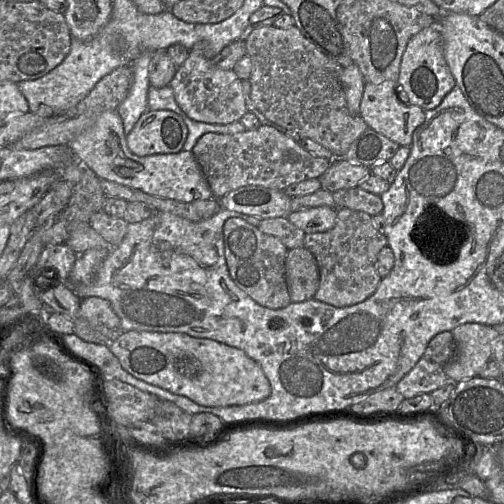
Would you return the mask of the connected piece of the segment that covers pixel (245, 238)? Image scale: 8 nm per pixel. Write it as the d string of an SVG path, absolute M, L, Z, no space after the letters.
M228 218L223 225L225 258L234 283L259 305L280 309L292 301L285 278L285 262L288 248L283 242L266 234L257 226L241 218Z

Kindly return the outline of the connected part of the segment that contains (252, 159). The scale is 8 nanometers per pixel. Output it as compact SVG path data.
M264 125L237 134L205 133L191 152L213 192L213 197L217 199L248 185L283 191L292 184L320 178L331 165L331 161L313 155L291 138Z

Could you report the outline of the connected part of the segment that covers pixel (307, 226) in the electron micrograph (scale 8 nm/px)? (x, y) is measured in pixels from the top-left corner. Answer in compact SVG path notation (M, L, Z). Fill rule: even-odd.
M318 206L290 212L287 218L305 233L325 232L334 227L337 209L329 206Z

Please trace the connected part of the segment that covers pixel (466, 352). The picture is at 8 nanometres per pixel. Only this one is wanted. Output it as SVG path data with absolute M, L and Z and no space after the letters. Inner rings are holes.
M465 323L451 332L457 351L443 366L445 374L454 383L478 376L493 356L493 343L498 332L494 327L480 323Z

